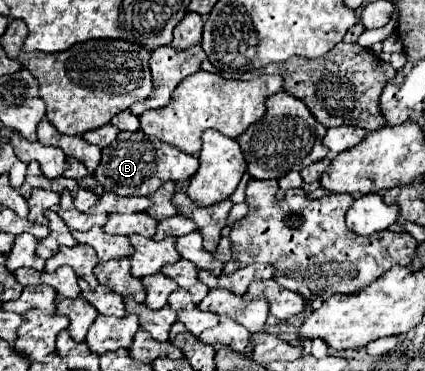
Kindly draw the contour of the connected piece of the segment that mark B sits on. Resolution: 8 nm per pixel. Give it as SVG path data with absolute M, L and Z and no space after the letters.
M141 130L133 134L117 134L115 142L101 150L101 164L93 172L95 180L103 186L105 192L113 192L119 196L149 196L167 180L185 182L193 178L199 162L195 156L183 154L181 150L159 142L153 136L143 134Z

